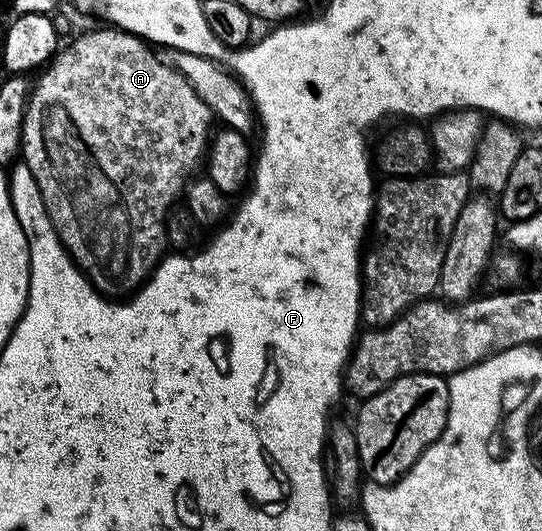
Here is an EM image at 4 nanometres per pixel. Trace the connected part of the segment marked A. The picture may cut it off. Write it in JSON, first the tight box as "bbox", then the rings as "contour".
{"bbox":[20,26,215,298],"contour":[[[113,26],[101,27],[105,28],[99,29],[98,32],[83,33],[70,48],[62,47],[40,73],[42,76],[38,78],[37,84],[35,80],[29,93],[29,100],[25,103],[20,155],[23,157],[24,164],[31,170],[35,182],[39,182],[39,194],[43,194],[47,214],[55,226],[57,237],[73,259],[73,263],[84,272],[85,277],[93,283],[98,292],[109,298],[125,298],[136,292],[148,280],[158,262],[166,255],[167,221],[174,211],[173,203],[176,200],[178,203],[182,199],[187,181],[198,171],[197,163],[200,160],[202,163],[206,155],[215,117],[207,104],[199,98],[199,94],[195,94],[187,78],[183,78],[183,74],[162,57],[161,61],[153,53],[156,51],[141,37],[131,32],[120,31]]]}

